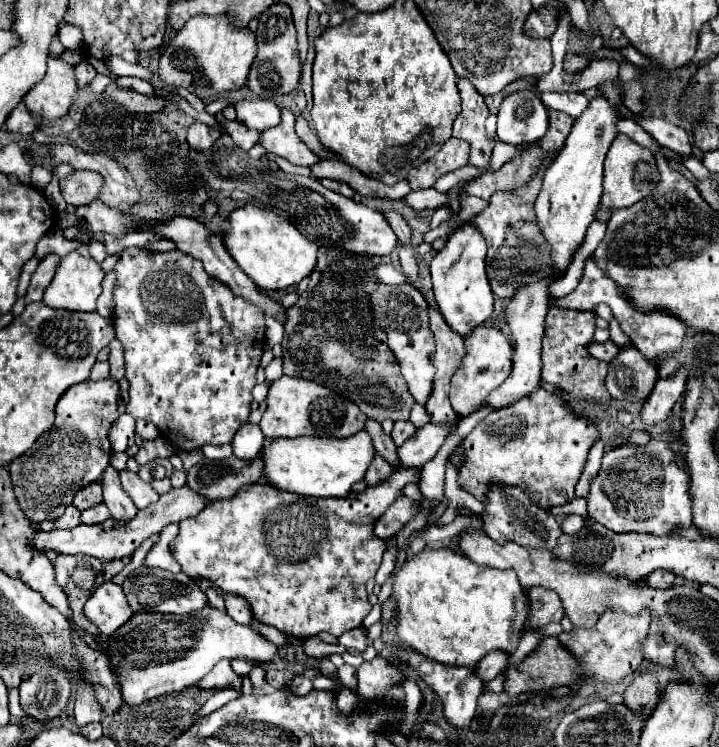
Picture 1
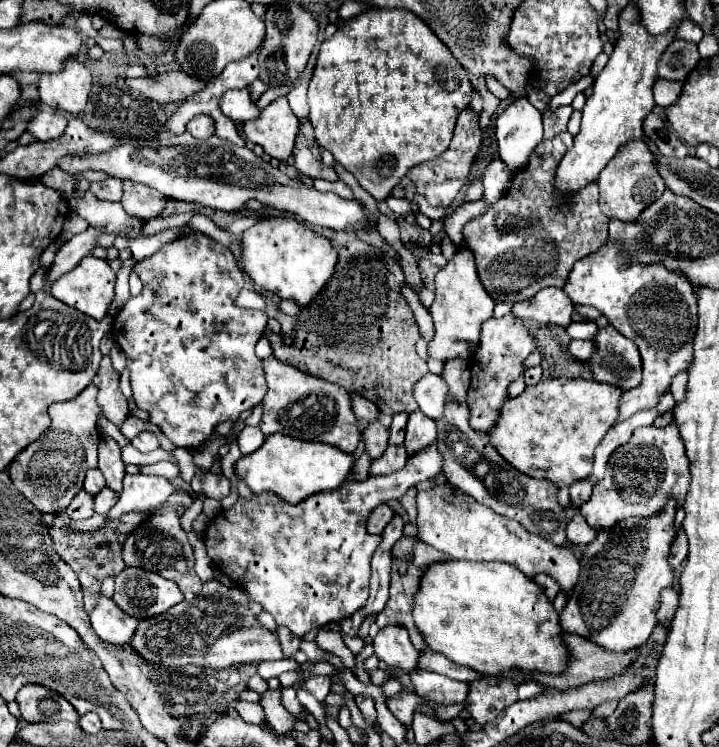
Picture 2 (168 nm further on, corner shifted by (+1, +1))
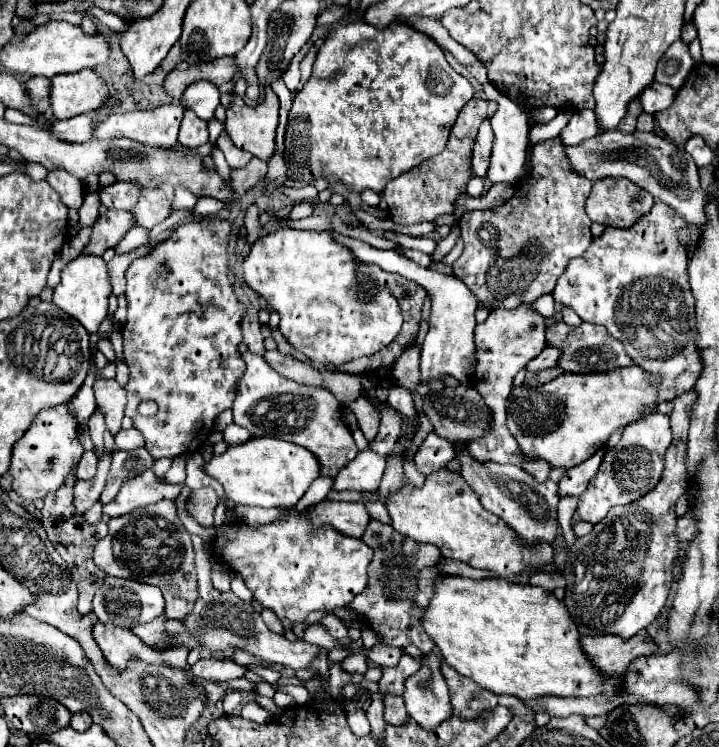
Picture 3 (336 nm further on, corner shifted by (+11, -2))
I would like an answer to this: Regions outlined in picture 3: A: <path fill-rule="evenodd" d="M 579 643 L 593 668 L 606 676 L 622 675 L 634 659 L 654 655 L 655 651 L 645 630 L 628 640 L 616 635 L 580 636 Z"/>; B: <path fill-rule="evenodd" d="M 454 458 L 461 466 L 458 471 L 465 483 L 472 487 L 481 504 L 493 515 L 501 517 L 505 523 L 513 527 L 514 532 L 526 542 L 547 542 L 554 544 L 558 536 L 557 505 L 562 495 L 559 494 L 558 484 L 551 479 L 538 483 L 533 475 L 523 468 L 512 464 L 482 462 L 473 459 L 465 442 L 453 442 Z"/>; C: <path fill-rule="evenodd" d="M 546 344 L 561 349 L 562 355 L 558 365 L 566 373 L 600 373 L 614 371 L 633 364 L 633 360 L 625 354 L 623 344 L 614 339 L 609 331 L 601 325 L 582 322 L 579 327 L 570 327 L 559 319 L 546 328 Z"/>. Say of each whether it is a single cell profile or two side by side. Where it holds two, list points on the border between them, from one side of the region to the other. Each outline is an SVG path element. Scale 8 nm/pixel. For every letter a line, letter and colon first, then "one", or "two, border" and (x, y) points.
A: one
B: one
C: one

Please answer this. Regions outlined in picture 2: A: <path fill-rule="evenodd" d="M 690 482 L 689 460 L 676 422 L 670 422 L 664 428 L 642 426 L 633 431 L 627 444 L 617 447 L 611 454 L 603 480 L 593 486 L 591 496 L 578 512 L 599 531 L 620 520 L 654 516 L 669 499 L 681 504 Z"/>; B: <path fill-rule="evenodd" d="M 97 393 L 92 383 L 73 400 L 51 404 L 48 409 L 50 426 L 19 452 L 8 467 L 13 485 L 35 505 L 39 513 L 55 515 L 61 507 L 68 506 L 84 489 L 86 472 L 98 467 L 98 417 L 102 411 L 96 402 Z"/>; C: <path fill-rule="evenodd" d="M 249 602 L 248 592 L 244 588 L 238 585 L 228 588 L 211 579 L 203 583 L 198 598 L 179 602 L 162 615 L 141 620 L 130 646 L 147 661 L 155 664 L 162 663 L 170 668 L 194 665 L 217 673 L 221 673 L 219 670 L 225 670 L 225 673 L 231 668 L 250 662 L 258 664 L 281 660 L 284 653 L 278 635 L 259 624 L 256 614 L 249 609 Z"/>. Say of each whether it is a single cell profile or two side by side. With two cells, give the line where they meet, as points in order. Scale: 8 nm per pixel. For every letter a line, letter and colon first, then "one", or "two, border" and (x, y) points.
A: one
B: one
C: one

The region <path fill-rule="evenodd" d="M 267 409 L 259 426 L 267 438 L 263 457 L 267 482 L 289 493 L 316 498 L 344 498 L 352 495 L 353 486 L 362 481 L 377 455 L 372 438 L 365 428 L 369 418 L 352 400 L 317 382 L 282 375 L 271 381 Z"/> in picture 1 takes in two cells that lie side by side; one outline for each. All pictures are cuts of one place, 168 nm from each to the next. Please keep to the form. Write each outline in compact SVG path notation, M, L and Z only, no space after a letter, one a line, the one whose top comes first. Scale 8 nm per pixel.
M282 375L271 381L267 395L267 409L259 423L267 440L303 436L343 439L365 430L369 422L352 400L314 381Z
M363 430L343 439L310 437L267 440L263 447L267 482L289 493L316 498L344 498L362 481L377 455L372 438Z

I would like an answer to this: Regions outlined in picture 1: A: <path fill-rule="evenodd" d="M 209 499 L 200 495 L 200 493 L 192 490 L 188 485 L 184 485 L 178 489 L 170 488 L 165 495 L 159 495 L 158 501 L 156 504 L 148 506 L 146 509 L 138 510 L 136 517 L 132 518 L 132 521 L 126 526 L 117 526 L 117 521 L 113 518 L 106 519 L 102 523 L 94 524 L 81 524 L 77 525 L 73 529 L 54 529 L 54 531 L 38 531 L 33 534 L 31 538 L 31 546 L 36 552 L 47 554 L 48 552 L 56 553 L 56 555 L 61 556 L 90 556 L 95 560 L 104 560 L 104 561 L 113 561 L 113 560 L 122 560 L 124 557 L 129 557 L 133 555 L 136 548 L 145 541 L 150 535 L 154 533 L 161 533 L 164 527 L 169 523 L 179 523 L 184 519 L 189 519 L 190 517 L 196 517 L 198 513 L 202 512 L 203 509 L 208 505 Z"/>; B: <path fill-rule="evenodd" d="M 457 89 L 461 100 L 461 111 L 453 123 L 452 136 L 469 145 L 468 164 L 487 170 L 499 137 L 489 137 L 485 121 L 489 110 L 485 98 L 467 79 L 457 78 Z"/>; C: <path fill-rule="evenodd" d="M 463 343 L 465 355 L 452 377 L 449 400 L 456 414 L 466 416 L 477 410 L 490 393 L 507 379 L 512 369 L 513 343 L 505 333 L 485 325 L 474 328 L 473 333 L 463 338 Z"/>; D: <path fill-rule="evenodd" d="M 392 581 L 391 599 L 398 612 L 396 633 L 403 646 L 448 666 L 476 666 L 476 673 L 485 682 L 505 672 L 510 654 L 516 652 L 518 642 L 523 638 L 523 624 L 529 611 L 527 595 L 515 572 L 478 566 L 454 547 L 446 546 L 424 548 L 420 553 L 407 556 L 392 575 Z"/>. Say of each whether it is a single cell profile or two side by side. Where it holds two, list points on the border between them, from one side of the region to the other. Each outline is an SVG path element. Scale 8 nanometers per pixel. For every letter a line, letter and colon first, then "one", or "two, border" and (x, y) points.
A: one
B: one
C: one
D: two, border (509, 654), (503, 650), (494, 649), (476, 666)

